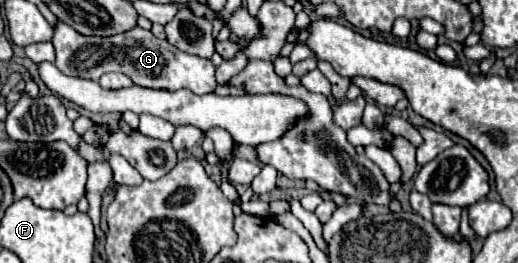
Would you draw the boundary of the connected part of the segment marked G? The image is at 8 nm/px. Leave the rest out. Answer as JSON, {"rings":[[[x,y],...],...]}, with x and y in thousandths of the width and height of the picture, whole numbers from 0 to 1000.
{"rings":[[[112,87],[100,163],[108,186],[108,255],[127,285],[189,308],[201,278],[228,270],[247,285],[259,308],[259,323],[270,323],[282,338],[320,338],[320,346],[367,338],[378,361],[413,354],[421,323],[413,293],[417,255],[409,247],[405,224],[390,224],[390,217],[344,194],[324,156],[301,148],[293,118],[282,118],[270,103],[220,141],[162,141],[162,133],[151,133],[139,103]]]}

